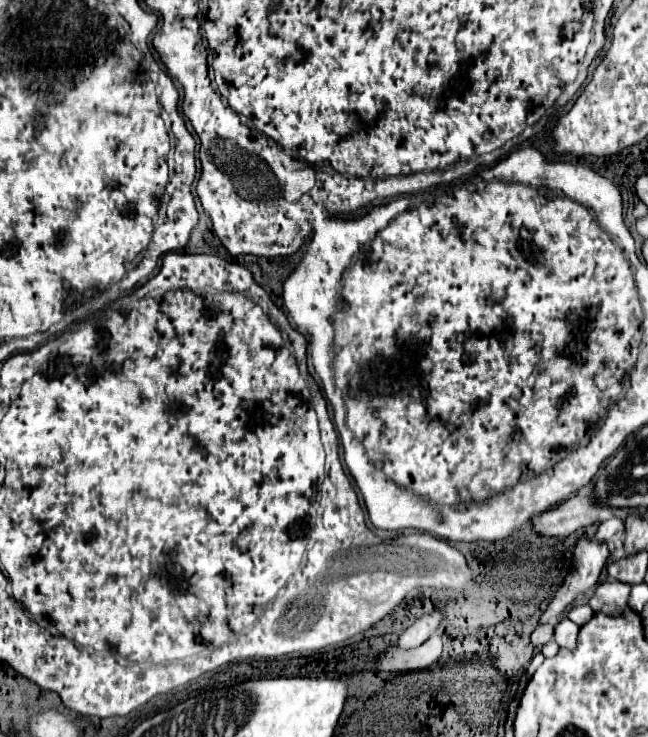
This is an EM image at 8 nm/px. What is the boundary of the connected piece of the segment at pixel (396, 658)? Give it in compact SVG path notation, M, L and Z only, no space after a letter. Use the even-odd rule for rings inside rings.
M435 634L425 644L413 650L397 650L389 648L389 652L379 660L379 670L391 670L391 672L415 672L415 670L427 670L441 658L441 638Z

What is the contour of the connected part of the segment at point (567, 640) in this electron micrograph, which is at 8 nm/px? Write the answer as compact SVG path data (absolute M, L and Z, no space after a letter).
M563 618L557 626L555 626L555 642L561 648L569 648L573 650L577 644L577 636L579 636L579 626L573 624L569 618Z

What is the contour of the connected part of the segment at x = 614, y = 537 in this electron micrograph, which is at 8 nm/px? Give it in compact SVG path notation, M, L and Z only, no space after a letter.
M609 518L609 520L599 524L595 540L603 542L603 544L609 544L609 546L617 546L619 544L619 536L623 536L623 520Z

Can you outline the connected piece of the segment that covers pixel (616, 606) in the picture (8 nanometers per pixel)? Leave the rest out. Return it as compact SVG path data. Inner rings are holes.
M617 580L613 582L603 582L595 596L589 600L589 606L593 608L593 612L601 612L609 616L619 616L627 610L627 600L629 600L629 592L631 586L629 584L621 584Z

